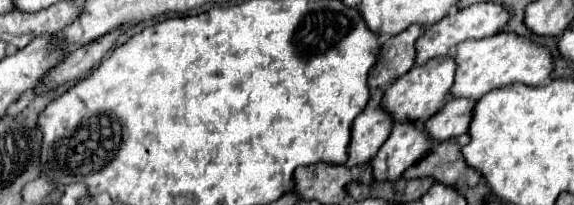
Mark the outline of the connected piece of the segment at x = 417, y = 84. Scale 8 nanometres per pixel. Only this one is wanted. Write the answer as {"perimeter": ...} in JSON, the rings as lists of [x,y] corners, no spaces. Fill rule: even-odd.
{"perimeter":[[[442,57],[442,59],[432,59],[424,65],[414,65],[406,75],[394,81],[390,89],[386,89],[382,105],[392,115],[394,121],[424,123],[450,99],[448,89],[452,87],[454,73],[456,73],[454,57]]]}

